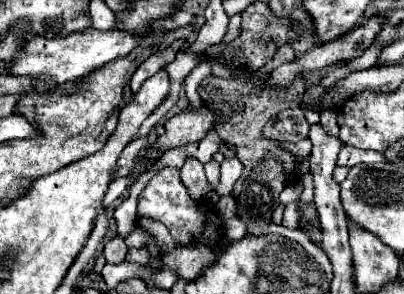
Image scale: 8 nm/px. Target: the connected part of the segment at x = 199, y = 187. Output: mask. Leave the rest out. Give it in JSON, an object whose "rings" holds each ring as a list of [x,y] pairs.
{"rings":[[[188,157],[184,167],[180,169],[180,177],[182,177],[182,183],[186,187],[190,187],[190,193],[192,197],[196,199],[202,199],[206,197],[206,193],[210,193],[214,187],[206,181],[206,175],[204,175],[204,163],[200,163],[198,159],[194,157]]]}

